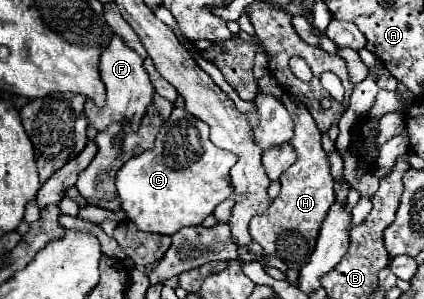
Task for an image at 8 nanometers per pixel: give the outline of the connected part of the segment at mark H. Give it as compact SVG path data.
M283 95L281 101L295 123L295 135L289 143L297 151L297 161L281 175L279 179L281 193L277 195L277 199L273 199L265 215L253 217L249 233L253 241L257 241L267 255L283 259L291 269L301 269L301 265L309 261L315 249L321 223L329 207L335 203L335 193L333 193L333 177L329 173L329 161L321 147L321 131L317 129L311 113L295 97Z

